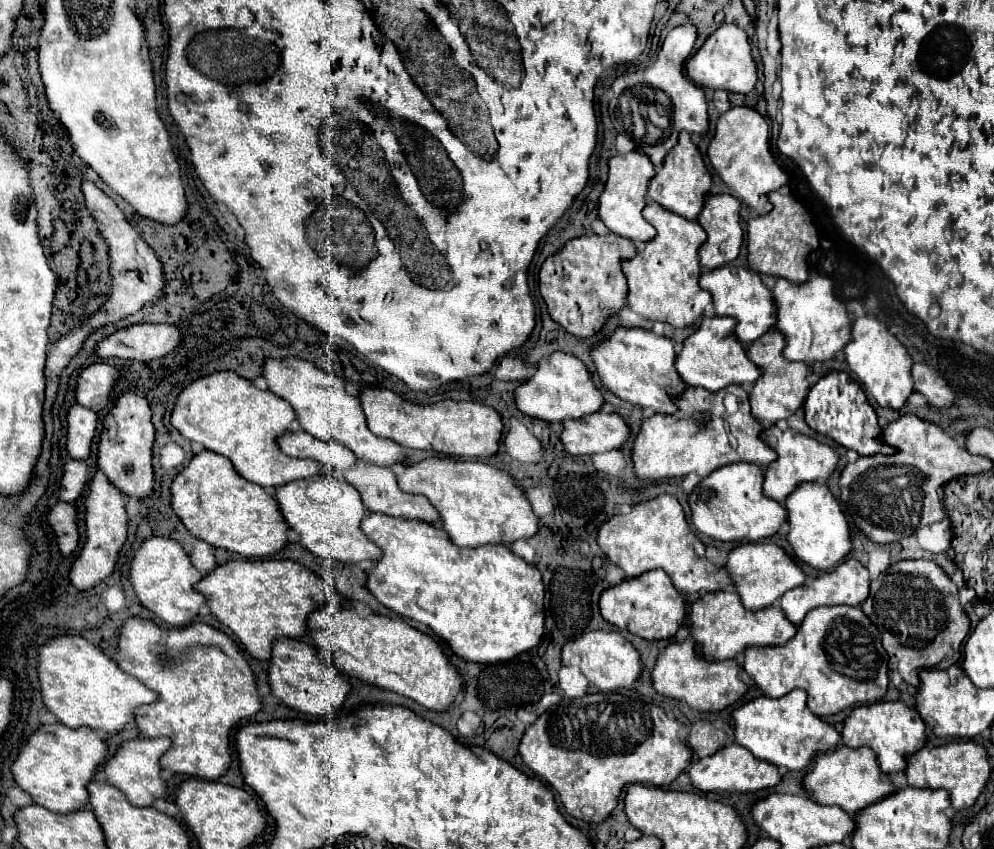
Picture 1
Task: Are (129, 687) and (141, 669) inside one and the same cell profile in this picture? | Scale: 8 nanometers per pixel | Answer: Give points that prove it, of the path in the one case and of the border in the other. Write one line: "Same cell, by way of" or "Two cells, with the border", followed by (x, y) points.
Two cells, with the border (119, 668), (122, 668), (123, 672), (126, 672), (129, 676), (133, 675), (133, 678), (137, 678), (139, 682), (142, 682), (151, 690)

